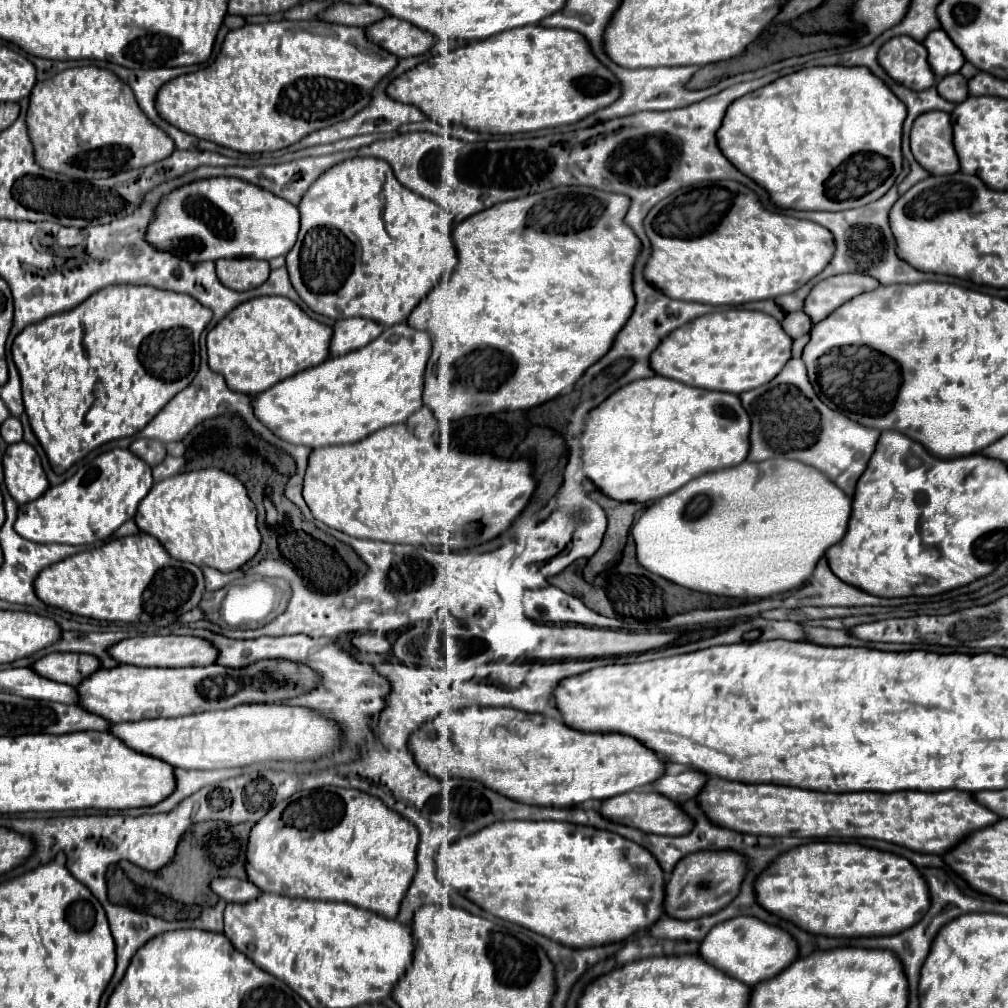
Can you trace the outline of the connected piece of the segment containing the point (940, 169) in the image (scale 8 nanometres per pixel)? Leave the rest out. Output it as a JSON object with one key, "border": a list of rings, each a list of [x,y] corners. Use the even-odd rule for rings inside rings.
{"border":[[[925,112],[913,122],[911,152],[929,174],[953,174],[959,170],[947,112]]]}

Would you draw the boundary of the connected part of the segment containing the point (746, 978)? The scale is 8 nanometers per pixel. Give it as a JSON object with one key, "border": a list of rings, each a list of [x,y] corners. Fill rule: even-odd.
{"border":[[[735,918],[711,928],[699,946],[699,956],[729,978],[737,978],[747,986],[755,986],[783,972],[785,966],[797,958],[797,942],[779,926],[759,922],[757,918]]]}

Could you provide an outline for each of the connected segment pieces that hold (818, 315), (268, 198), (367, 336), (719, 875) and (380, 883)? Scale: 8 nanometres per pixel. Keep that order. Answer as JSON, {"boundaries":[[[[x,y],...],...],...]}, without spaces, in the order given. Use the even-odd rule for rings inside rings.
{"boundaries":[[[[839,274],[825,278],[815,284],[805,298],[803,312],[811,318],[811,322],[821,322],[847,300],[855,298],[857,294],[875,290],[877,286],[879,282],[875,282],[875,278],[867,278],[865,274]]],[[[221,176],[195,180],[163,196],[147,226],[145,240],[157,250],[195,264],[219,258],[271,260],[285,256],[295,244],[297,232],[297,206],[241,178]]],[[[347,318],[337,320],[333,326],[333,338],[331,338],[331,350],[329,356],[343,356],[347,352],[359,350],[373,342],[383,332],[383,326],[367,320],[367,318]]],[[[731,850],[689,854],[687,858],[679,860],[669,882],[665,884],[663,910],[667,916],[675,920],[693,920],[693,918],[715,914],[739,894],[739,886],[745,878],[745,872],[747,872],[747,866],[743,858],[739,858],[739,854]]],[[[325,786],[319,790],[299,790],[291,798],[275,804],[253,828],[247,842],[245,872],[247,878],[261,890],[283,894],[291,898],[309,900],[335,900],[349,902],[363,910],[377,912],[385,918],[395,918],[401,900],[417,870],[417,828],[389,810],[365,792],[351,788]]]]}

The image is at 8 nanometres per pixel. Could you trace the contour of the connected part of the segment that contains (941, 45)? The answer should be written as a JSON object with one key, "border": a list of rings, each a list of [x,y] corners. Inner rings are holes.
{"border":[[[933,30],[925,40],[923,46],[929,52],[929,66],[937,78],[943,78],[947,74],[955,74],[965,64],[963,54],[957,50],[957,46],[947,38],[943,30]]]}

